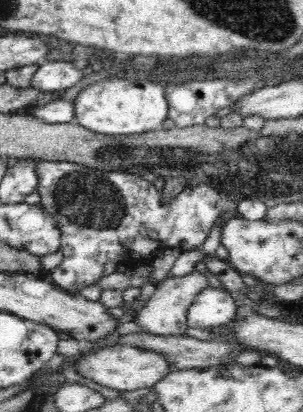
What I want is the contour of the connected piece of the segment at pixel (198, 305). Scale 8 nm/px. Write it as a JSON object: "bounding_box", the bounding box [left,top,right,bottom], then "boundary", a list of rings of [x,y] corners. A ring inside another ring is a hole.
{"bounding_box":[186,286,238,330],"boundary":[[[207,286],[195,297],[188,308],[186,321],[189,328],[210,330],[229,324],[235,318],[238,306],[235,299],[225,289]]]}

